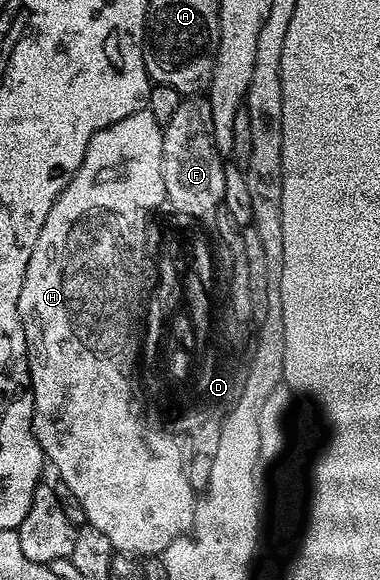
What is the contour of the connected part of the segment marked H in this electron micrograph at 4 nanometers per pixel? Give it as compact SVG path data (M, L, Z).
M148 108L140 109L138 113L132 113L127 115L127 119L119 119L119 123L111 123L107 127L103 127L95 134L93 138L87 143L87 151L83 155L83 163L79 167L79 171L75 171L75 175L71 179L71 183L67 183L67 187L55 200L53 200L53 206L51 211L47 215L47 219L43 223L43 231L39 231L39 239L35 239L35 247L31 251L31 259L27 263L27 271L25 272L25 278L23 279L23 287L19 291L19 303L17 304L17 310L19 311L19 319L23 323L23 335L25 336L25 342L27 343L27 355L29 356L29 378L33 384L33 434L37 436L37 442L41 445L41 450L44 451L47 458L48 464L53 465L57 468L57 473L61 476L61 481L66 485L67 488L73 492L75 500L81 504L81 509L85 512L85 521L90 526L98 529L99 532L107 535L110 542L112 543L114 550L121 555L132 555L134 558L156 558L161 555L165 548L172 543L176 537L184 538L186 534L194 528L193 525L193 485L189 480L191 479L189 473L181 472L180 462L175 458L172 452L172 446L167 444L166 441L160 440L161 450L152 451L149 449L149 440L143 439L143 432L141 426L138 425L137 418L132 418L130 415L134 413L133 403L135 402L129 395L127 395L127 353L125 357L121 355L121 347L123 347L123 341L121 339L121 273L129 273L129 263L133 263L133 255L137 249L143 249L145 247L145 240L143 235L149 225L145 220L145 212L150 206L156 205L157 201L161 200L161 172L163 172L163 125L155 119L155 115L151 115Z

